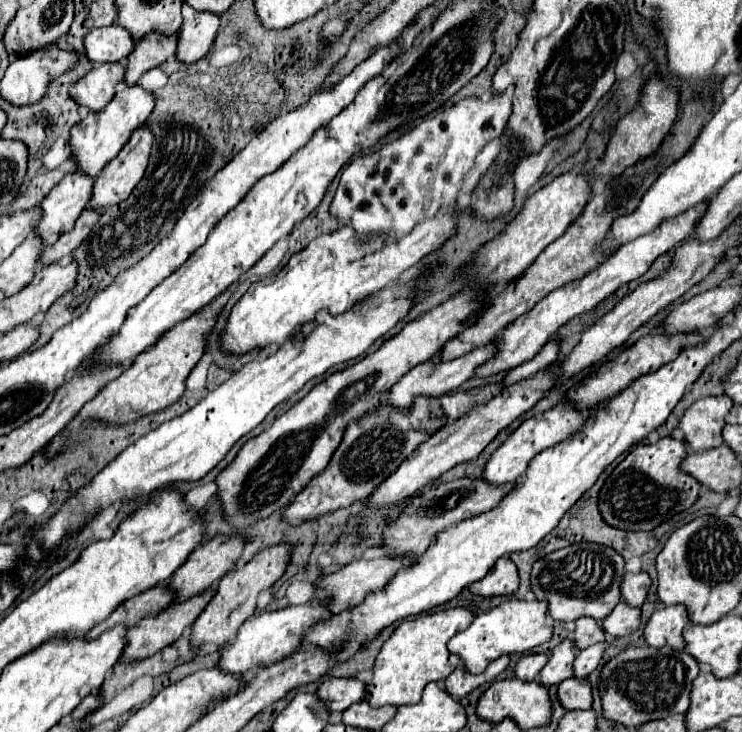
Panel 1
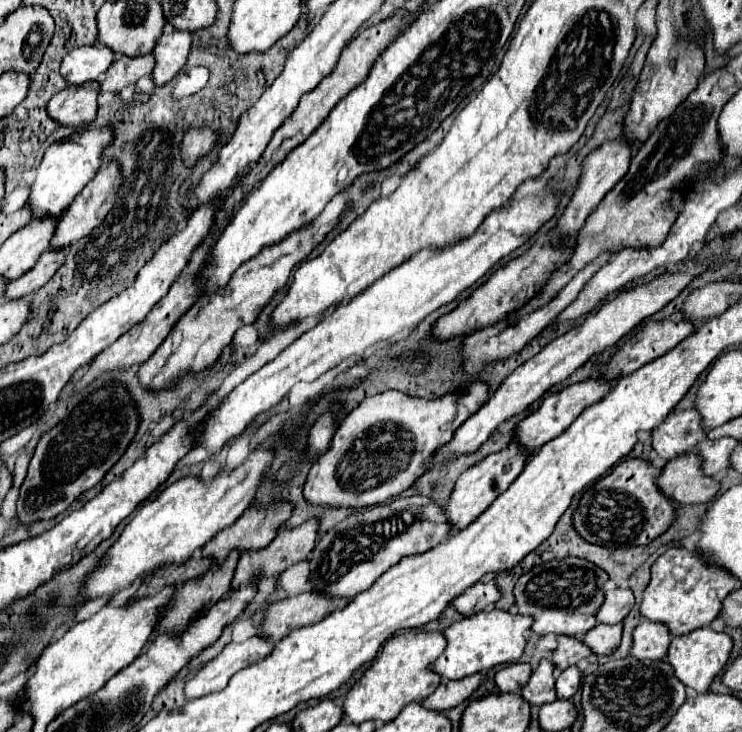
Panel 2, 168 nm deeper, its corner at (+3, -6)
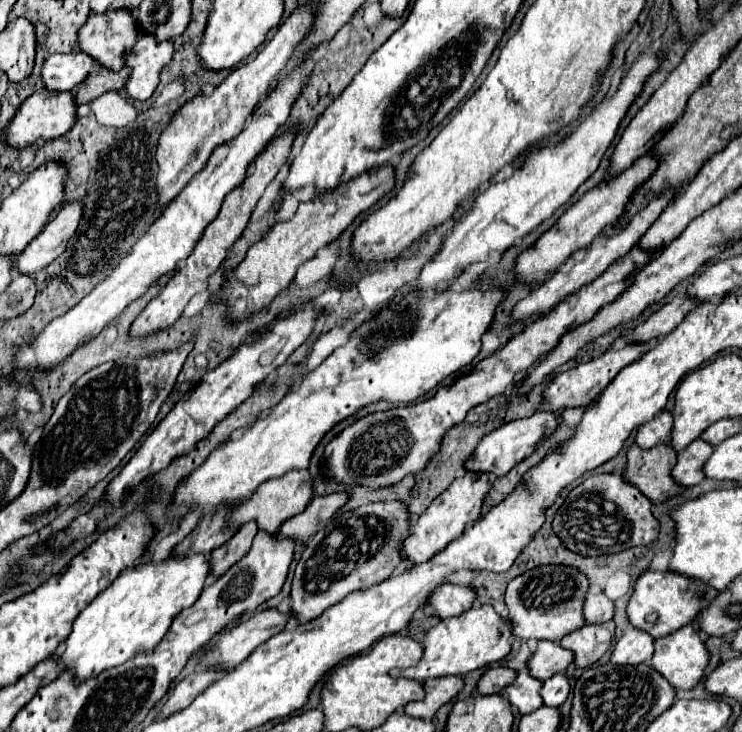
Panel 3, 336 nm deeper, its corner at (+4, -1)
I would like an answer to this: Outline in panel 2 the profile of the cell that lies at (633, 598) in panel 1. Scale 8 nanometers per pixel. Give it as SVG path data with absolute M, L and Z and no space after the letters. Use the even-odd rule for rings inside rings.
M613 588L605 592L605 600L597 610L595 618L601 624L619 624L629 614L635 598L629 588Z

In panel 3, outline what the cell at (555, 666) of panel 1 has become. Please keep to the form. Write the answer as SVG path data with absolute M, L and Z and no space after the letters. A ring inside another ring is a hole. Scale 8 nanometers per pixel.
M522 669L512 685L508 685L504 691L510 699L510 703L524 715L532 713L534 709L542 707L540 701L540 685L542 681L536 681L536 677L528 677L528 669Z

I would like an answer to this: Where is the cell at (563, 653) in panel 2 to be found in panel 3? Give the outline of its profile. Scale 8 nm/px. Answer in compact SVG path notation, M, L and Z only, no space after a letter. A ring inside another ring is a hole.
M540 641L538 651L528 661L528 667L534 677L546 681L556 673L564 673L570 663L572 663L572 653L568 653L568 649L564 649L560 643Z

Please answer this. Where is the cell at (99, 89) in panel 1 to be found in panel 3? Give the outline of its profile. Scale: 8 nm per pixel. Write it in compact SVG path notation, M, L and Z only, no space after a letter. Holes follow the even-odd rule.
M44 91L44 93L34 93L32 97L28 97L14 121L8 127L8 141L14 147L26 147L30 143L34 143L38 137L44 139L54 139L64 135L78 119L78 105L76 105L76 93L74 91L64 91L64 93L52 93L52 91Z

